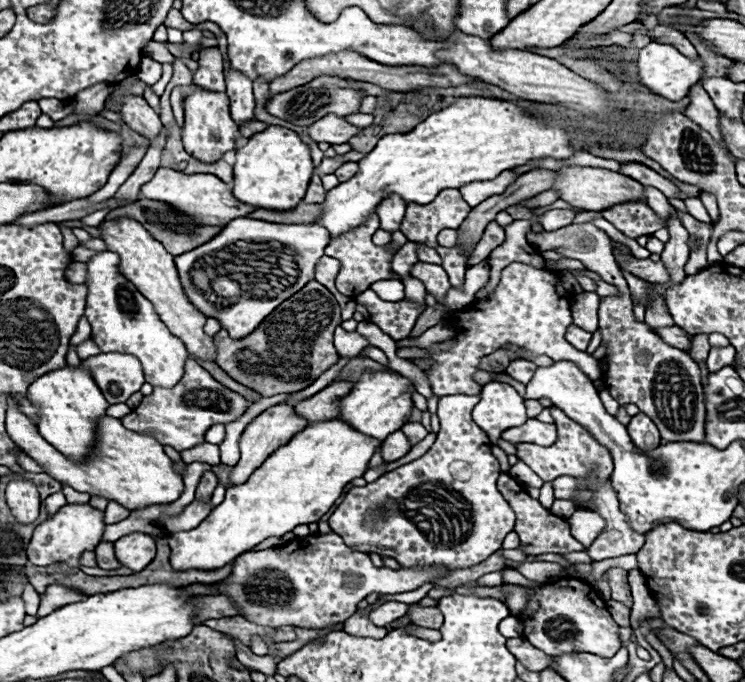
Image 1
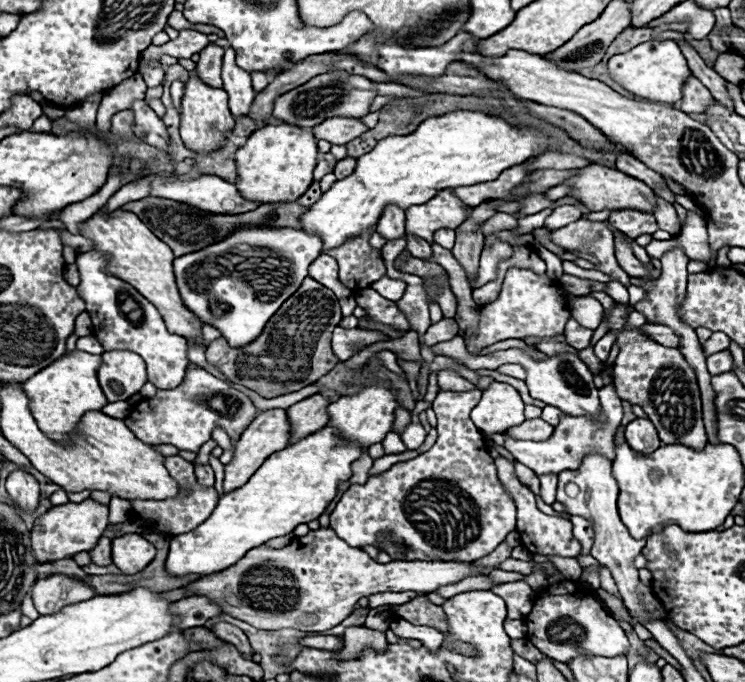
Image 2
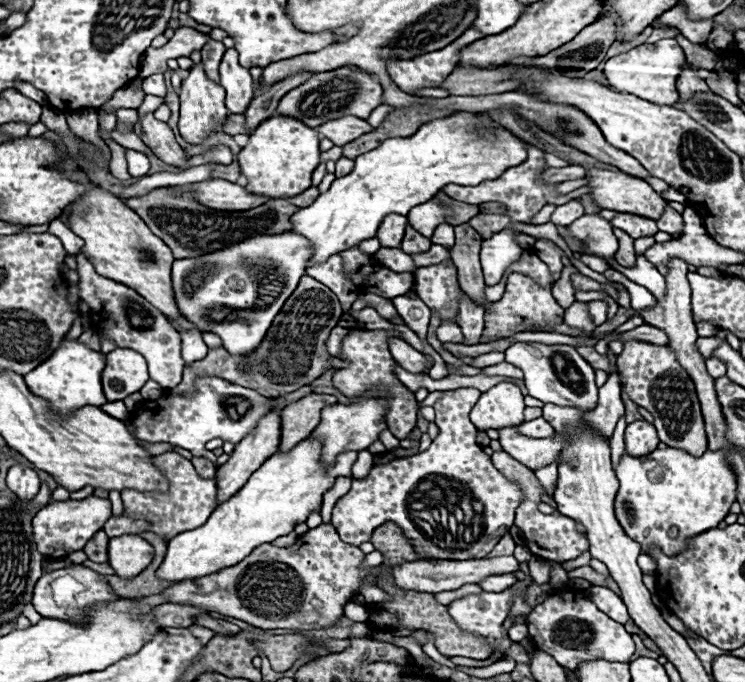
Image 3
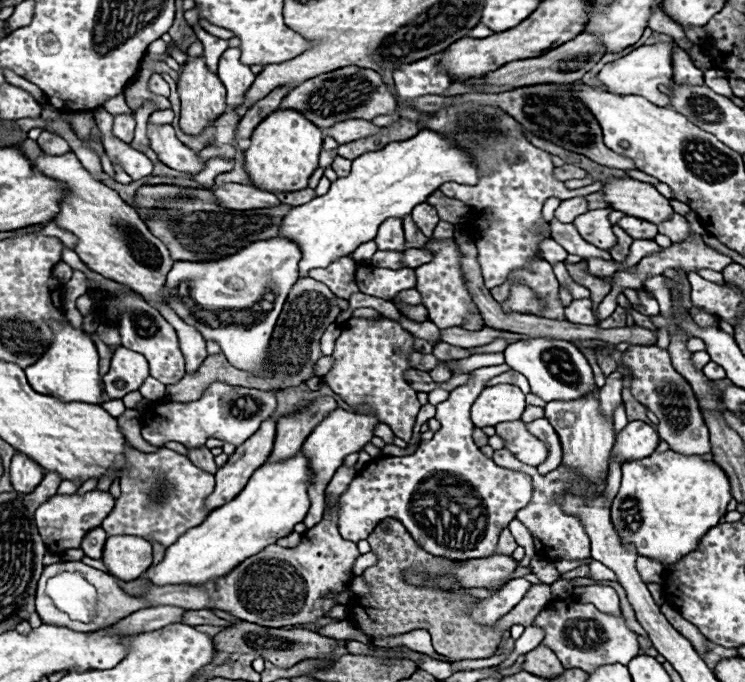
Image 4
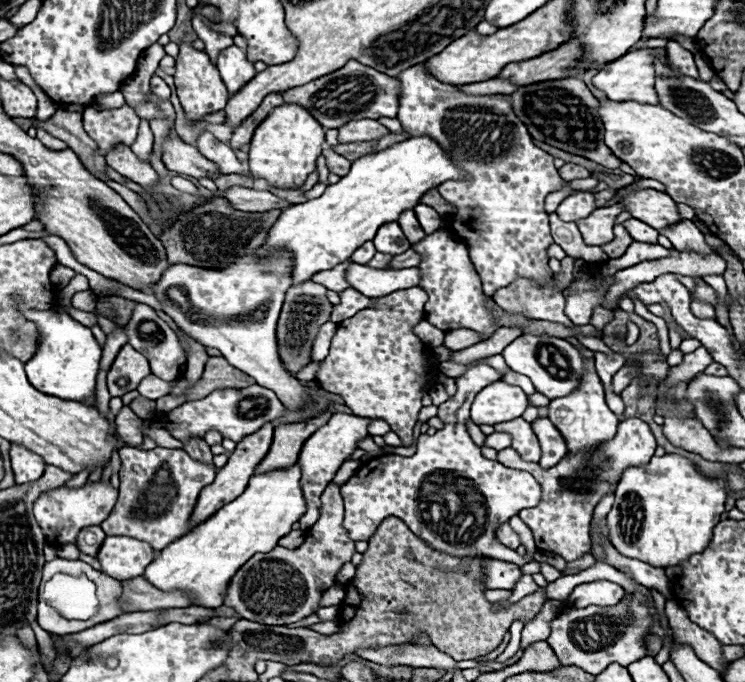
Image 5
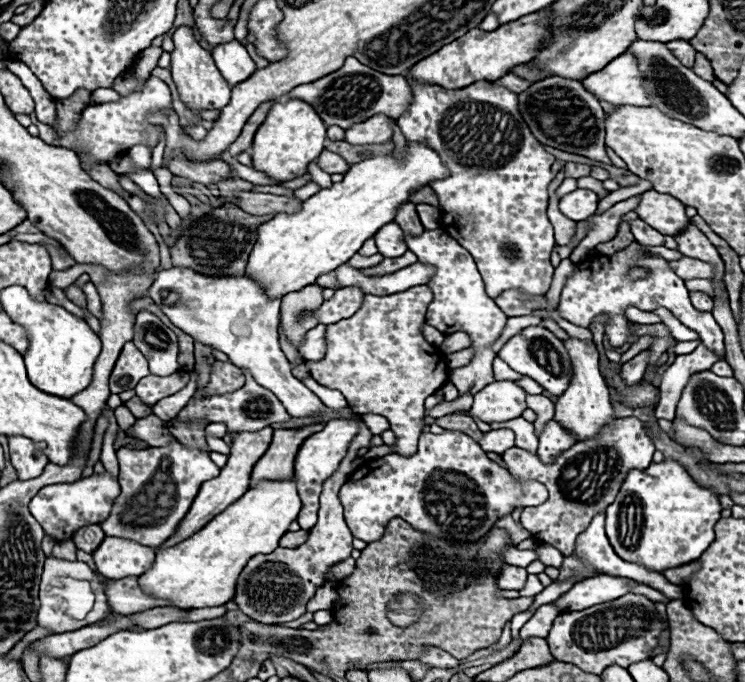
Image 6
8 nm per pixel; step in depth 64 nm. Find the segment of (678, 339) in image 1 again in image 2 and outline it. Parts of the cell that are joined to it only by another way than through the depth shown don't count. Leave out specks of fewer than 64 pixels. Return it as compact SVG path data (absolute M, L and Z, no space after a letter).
M644 324L640 330L642 330L642 334L650 336L652 340L656 340L662 346L668 346L668 348L676 348L678 346L678 338L676 338L676 334L672 334L672 330L668 330L668 326Z

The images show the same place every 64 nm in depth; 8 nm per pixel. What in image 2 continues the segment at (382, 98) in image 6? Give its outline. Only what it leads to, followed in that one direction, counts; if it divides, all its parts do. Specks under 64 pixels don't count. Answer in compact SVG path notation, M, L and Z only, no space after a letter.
M348 72L318 74L312 80L308 80L306 84L298 86L296 90L290 90L288 94L282 94L280 98L276 98L274 116L284 122L292 122L292 124L304 126L304 128L312 128L312 126L324 122L326 118L334 118L334 116L362 118L370 112L370 104L378 96L374 84L376 82L372 82L364 76L356 76L356 74L348 74Z

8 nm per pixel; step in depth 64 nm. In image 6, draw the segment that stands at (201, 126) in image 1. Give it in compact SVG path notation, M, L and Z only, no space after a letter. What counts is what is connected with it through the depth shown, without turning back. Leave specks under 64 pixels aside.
M188 26L176 28L172 38L174 38L174 50L170 52L170 58L172 58L170 70L172 70L172 78L176 82L176 88L180 92L180 98L192 110L220 110L220 108L224 108L230 102L230 86L224 80L224 76L220 74L220 70L214 66L212 54L198 44L192 28L188 28Z

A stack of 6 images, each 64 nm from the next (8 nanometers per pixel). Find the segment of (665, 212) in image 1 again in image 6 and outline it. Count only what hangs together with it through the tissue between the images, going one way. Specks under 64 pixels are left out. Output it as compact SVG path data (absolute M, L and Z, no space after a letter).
M690 224L688 230L682 230L682 234L676 236L676 242L678 242L678 250L684 256L702 258L704 262L710 262L714 266L712 280L724 284L724 262L722 262L722 258L716 252L716 248L710 244L710 240L694 224Z

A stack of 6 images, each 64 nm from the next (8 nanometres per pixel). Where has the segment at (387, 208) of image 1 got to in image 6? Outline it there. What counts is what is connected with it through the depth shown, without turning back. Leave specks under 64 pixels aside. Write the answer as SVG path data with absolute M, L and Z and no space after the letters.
M388 224L388 226L380 228L376 234L376 244L378 244L378 252L384 258L398 258L400 254L404 254L408 250L402 230L396 224Z

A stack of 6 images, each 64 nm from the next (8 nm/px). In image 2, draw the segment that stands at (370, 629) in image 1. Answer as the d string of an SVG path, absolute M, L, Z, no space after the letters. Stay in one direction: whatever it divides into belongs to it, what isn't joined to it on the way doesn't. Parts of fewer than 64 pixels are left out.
M352 626L352 628L346 628L344 648L340 650L340 654L336 658L338 660L352 660L352 658L358 658L358 654L368 648L376 650L376 652L386 652L388 642L386 642L384 632L370 630L366 626Z

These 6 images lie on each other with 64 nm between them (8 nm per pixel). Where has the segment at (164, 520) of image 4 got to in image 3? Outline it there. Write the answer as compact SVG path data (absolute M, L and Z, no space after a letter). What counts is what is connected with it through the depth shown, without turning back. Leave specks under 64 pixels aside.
M164 452L160 456L152 456L150 462L164 474L168 480L166 492L140 492L140 490L122 490L122 502L124 512L116 518L108 518L104 524L104 532L108 538L122 536L122 534L142 534L142 532L154 532L162 540L172 540L176 534L184 530L192 530L196 526L202 526L208 520L208 514L216 508L216 480L214 478L202 478L190 460L182 458L176 452Z

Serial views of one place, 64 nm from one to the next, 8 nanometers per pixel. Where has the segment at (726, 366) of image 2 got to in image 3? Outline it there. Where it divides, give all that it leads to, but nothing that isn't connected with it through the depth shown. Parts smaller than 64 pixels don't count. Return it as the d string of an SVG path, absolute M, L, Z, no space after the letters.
M708 358L708 360L706 360L706 370L708 370L708 374L710 374L712 378L722 378L722 376L726 376L726 366L724 366L724 362L720 362L720 360L716 360L716 358Z

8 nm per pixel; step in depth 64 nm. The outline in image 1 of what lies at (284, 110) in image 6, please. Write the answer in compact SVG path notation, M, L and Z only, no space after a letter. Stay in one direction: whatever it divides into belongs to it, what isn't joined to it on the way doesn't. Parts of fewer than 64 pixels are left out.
M268 126L266 130L250 136L248 144L236 150L234 194L240 202L254 208L288 210L288 206L296 206L296 202L304 198L312 170L310 146L300 138L300 134L284 126Z

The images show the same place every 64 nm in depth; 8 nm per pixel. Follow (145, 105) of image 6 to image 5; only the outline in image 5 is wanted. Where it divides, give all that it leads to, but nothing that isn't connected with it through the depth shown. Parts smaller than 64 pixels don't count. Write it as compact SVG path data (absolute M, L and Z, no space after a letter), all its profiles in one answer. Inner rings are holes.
M152 76L152 80L150 80L150 92L152 92L156 98L160 98L160 100L168 100L168 98L170 98L170 88L168 88L168 84L166 84L162 78L158 78L158 76ZM127 103L120 108L100 112L88 106L84 110L84 130L98 144L98 152L106 156L116 144L134 144L140 128L140 119Z

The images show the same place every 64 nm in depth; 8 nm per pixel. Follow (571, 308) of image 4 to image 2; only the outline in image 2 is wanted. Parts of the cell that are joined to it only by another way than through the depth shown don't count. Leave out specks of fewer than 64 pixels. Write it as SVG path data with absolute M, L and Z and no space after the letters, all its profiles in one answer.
M568 318L568 324L566 324L564 334L566 334L566 340L568 340L568 344L570 344L572 348L582 350L582 348L586 348L586 346L590 344L594 330L588 330L588 328L580 326L574 318Z

